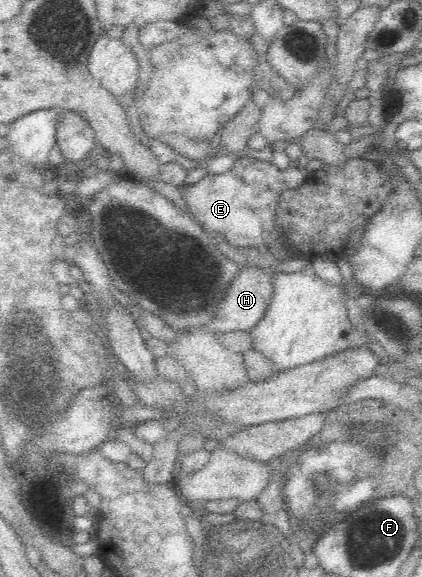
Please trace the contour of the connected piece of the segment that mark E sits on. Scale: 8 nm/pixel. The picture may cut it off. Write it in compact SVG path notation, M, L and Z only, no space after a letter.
M254 154L242 155L224 174L205 174L193 178L181 189L183 204L204 227L214 232L234 248L262 246L277 260L292 259L286 251L284 240L276 231L276 208L282 192L297 189L308 178L308 172L292 163L285 168L277 167L270 160L259 160Z

